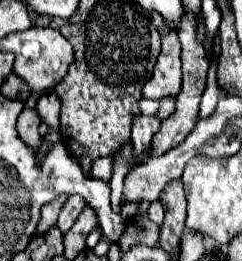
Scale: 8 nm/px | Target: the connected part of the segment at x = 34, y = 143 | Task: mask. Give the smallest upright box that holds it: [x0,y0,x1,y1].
[16,109,42,149]

